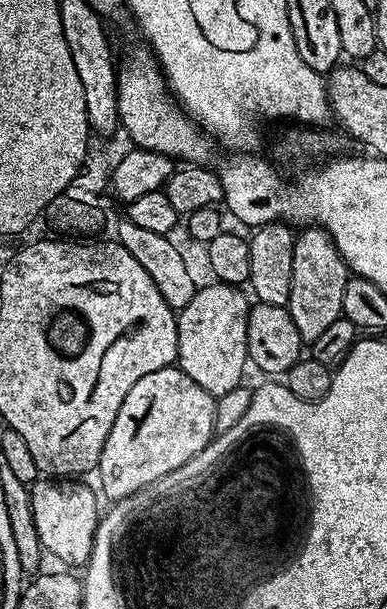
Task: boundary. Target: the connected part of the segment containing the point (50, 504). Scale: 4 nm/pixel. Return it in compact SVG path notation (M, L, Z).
M40 479L30 489L34 527L45 554L52 556L53 553L58 560L79 567L88 564L102 516L102 508L96 502L97 490L82 482L80 479Z

